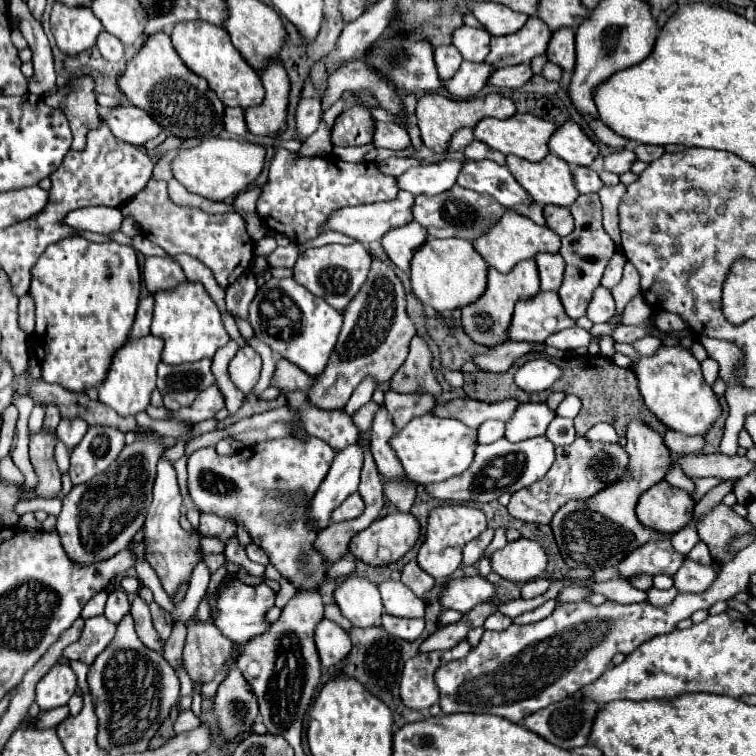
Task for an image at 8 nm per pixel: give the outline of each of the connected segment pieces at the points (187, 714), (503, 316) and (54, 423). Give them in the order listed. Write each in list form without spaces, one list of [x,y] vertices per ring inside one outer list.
[[[188,709],[188,711],[184,711],[180,717],[178,717],[178,721],[174,723],[174,731],[176,733],[180,733],[180,731],[188,731],[188,729],[192,729],[196,723],[200,723],[196,717],[194,717],[194,713]]]
[[[534,259],[528,261],[520,261],[516,263],[514,271],[508,275],[500,275],[500,271],[492,271],[492,267],[488,269],[488,289],[486,293],[472,305],[462,309],[462,331],[474,341],[480,343],[484,347],[496,347],[508,341],[508,327],[512,321],[512,313],[514,313],[514,305],[520,299],[530,299],[540,291],[538,285],[538,271],[536,271],[536,263]]]
[[[50,403],[48,405],[48,409],[46,409],[46,419],[44,419],[44,427],[48,427],[50,431],[54,431],[56,427],[58,427],[58,423],[60,423],[60,411],[58,411],[58,407],[54,405],[54,403]]]

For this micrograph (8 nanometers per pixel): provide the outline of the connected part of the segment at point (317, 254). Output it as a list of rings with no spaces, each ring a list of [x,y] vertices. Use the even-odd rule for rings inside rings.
[[[362,243],[324,245],[318,249],[306,249],[298,257],[298,261],[294,265],[294,279],[300,285],[304,285],[312,295],[326,299],[326,303],[330,303],[334,309],[342,311],[350,303],[350,299],[356,295],[356,291],[360,291],[360,287],[364,285],[368,267],[370,267],[370,253],[366,251],[366,247]]]

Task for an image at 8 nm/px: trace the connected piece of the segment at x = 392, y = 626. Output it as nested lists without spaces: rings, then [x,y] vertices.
[[[382,615],[382,627],[404,641],[416,641],[424,631],[424,619],[396,619],[392,615]]]

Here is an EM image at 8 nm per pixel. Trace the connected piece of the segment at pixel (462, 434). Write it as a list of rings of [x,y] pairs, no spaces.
[[[430,413],[414,417],[390,439],[390,447],[396,451],[396,457],[400,459],[406,477],[420,485],[438,483],[452,475],[464,473],[472,463],[476,445],[478,441],[474,429],[464,427],[464,423],[460,423],[458,419],[440,419]]]

